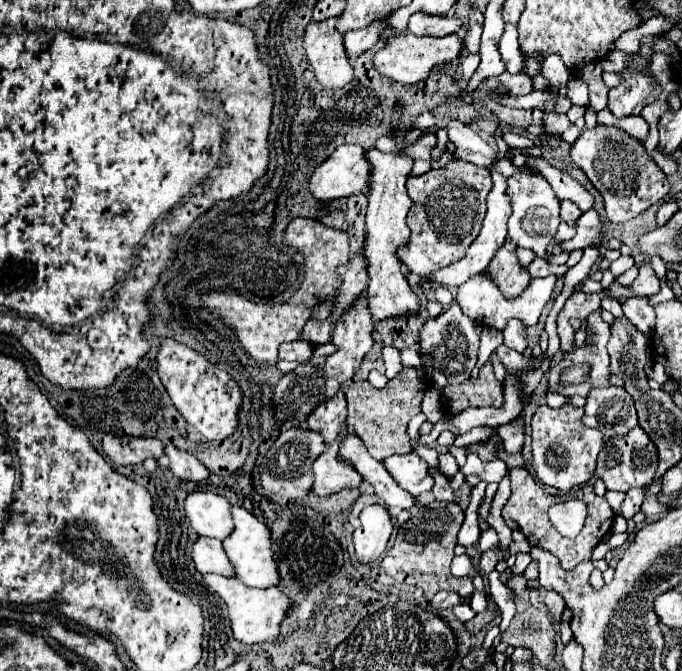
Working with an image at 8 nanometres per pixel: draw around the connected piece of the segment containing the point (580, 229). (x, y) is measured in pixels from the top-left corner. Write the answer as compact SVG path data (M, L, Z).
M592 208L578 218L576 236L572 240L562 242L560 246L562 246L562 250L568 250L568 252L580 250L586 246L598 246L600 248L600 244L604 240L604 232L606 232L606 224L600 218L600 214Z

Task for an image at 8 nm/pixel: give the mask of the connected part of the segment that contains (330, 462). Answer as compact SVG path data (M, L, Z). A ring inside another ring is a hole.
M342 428L338 438L324 450L324 454L320 454L320 458L316 458L316 462L312 466L312 472L316 476L312 494L328 496L328 494L336 494L344 488L356 488L362 484L364 478L354 470L354 466L350 462L338 458L338 448L344 438L346 438L346 430Z

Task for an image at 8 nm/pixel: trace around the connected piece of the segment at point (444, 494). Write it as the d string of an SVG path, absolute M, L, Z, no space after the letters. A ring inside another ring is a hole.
M430 470L430 474L434 476L434 488L432 488L432 492L434 492L436 500L440 500L440 502L458 502L456 494L450 488L450 480L448 480L448 484L440 484L442 482L442 474L438 470Z

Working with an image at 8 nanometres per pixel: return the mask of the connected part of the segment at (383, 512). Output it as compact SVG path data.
M384 504L366 506L360 512L360 526L354 530L354 546L360 562L372 562L386 552L392 528L394 526Z

